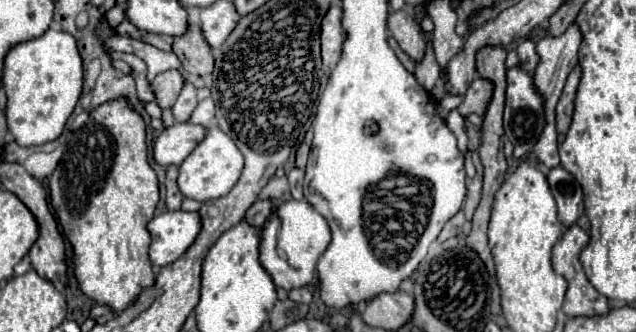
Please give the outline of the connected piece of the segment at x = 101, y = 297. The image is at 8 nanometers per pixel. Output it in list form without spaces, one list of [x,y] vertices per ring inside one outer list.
[[[126,98],[110,100],[94,108],[88,116],[88,126],[100,128],[80,128],[72,134],[58,168],[50,176],[50,200],[58,222],[74,248],[74,272],[80,290],[92,300],[120,312],[136,300],[142,288],[154,284],[154,272],[148,260],[150,232],[146,224],[152,220],[158,204],[158,178],[148,162],[144,118],[132,110]]]

